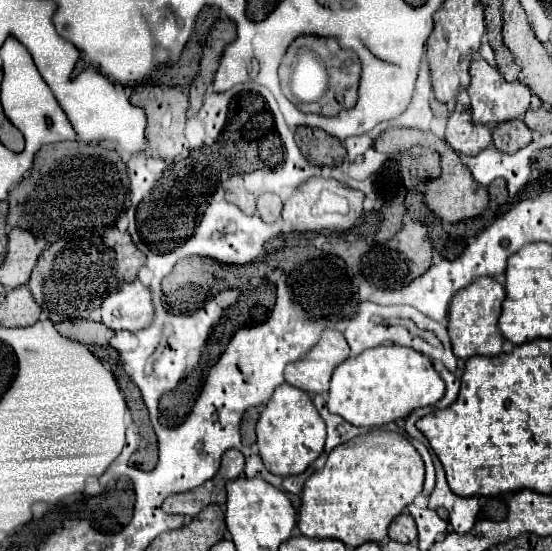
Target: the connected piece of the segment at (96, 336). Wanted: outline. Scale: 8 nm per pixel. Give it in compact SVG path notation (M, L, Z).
M74 321L72 327L66 329L68 337L82 341L82 343L94 343L94 345L108 345L110 337L114 335L112 329L108 329L104 323L96 321Z

